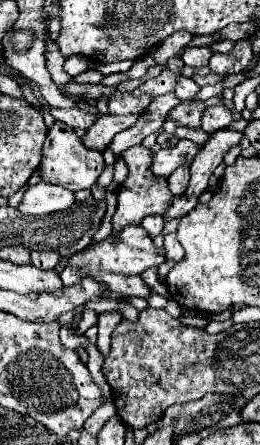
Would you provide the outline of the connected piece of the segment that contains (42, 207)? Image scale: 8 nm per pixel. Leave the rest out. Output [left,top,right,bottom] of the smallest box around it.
[18,182,74,216]

